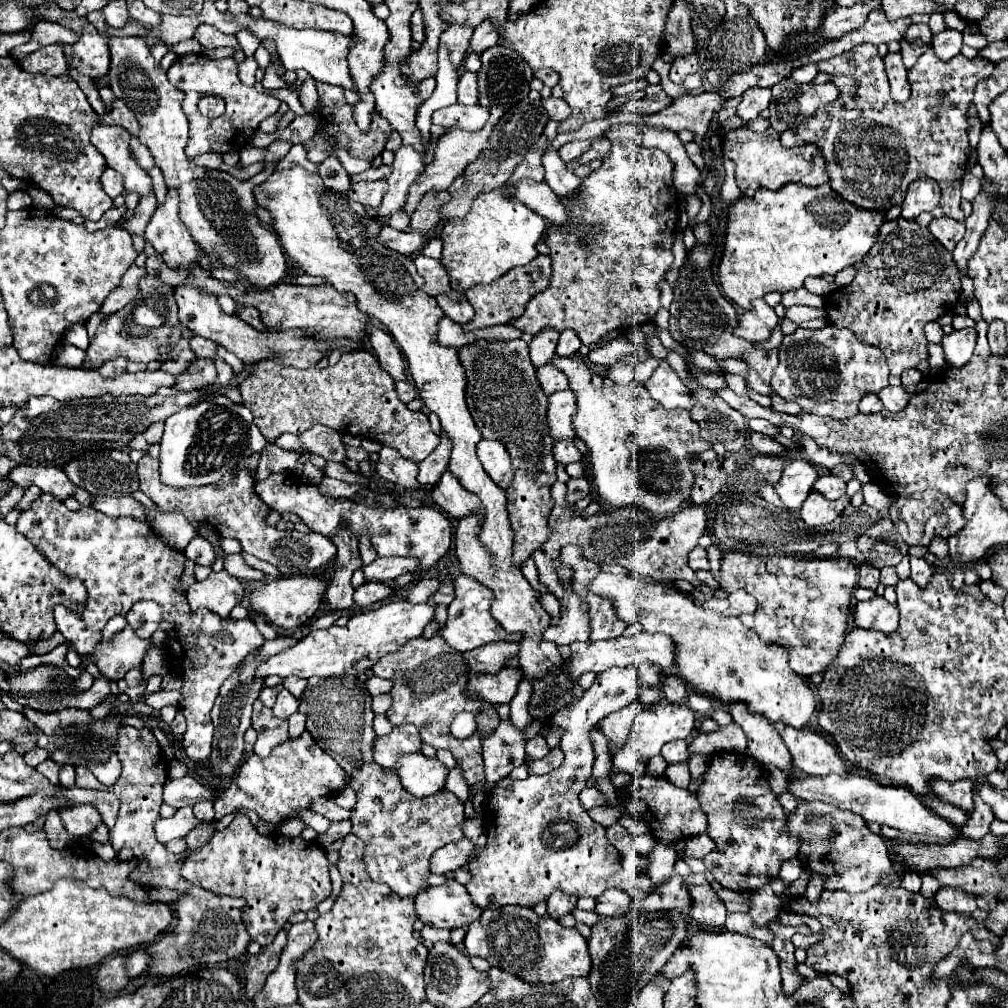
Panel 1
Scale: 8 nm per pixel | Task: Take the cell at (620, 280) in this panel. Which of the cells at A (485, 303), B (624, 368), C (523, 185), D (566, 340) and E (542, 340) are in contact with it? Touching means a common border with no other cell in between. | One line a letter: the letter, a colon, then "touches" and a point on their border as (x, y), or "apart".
A: touches (538, 293)
B: apart
C: touches (569, 216)
D: touches (575, 333)
E: touches (548, 328)

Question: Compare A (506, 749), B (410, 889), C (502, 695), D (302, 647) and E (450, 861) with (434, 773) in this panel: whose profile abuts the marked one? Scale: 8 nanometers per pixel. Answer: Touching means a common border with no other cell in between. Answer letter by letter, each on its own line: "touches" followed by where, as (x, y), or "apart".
A: apart
B: touches (410, 793)
C: apart
D: apart
E: apart

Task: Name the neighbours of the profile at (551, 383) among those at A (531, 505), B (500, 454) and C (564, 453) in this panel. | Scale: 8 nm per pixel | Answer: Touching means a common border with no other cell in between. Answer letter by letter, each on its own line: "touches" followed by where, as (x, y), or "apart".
A: touches (539, 383)
B: apart
C: apart

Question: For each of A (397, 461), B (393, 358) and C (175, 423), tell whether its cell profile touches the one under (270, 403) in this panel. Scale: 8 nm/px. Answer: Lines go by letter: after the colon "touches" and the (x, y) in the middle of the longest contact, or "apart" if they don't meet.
A: touches (401, 454)
B: touches (380, 366)
C: touches (255, 422)

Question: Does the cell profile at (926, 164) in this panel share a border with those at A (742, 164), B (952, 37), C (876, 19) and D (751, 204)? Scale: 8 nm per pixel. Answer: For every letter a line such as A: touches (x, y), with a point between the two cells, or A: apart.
A: touches (806, 145)
B: touches (939, 57)
C: touches (871, 44)
D: touches (851, 201)

